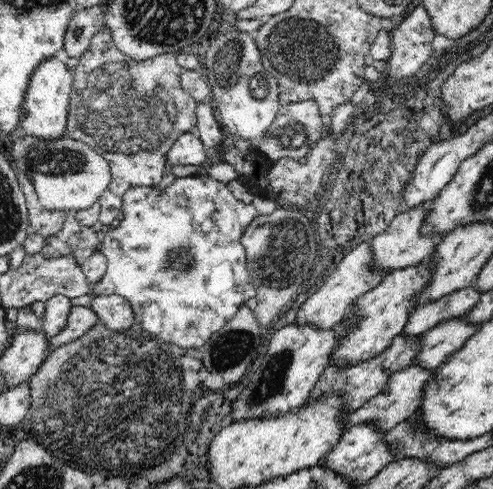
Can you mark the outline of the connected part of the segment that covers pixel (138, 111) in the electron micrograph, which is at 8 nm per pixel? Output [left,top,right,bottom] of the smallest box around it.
[67,26,197,225]

